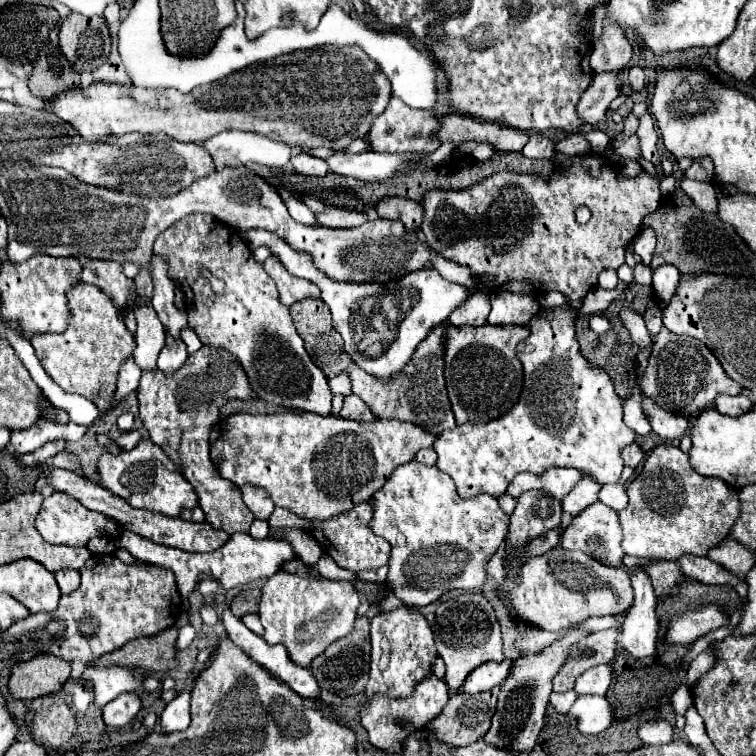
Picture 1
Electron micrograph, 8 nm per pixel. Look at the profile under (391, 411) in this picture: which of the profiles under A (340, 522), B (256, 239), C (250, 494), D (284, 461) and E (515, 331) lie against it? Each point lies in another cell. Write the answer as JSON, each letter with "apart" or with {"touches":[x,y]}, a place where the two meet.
{"A":"apart","B":{"touches":[404,366]},"C":"apart","D":{"touches":[409,422]},"E":{"touches":[444,378]}}

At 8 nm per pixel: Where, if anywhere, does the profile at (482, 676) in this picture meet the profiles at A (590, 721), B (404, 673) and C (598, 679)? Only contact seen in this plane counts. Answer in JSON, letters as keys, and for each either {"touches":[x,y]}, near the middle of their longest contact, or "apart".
{"A":"apart","B":"apart","C":"apart"}

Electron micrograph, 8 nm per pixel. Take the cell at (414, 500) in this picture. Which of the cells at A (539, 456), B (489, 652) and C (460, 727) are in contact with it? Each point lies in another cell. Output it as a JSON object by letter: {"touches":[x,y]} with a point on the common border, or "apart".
{"A":{"touches":[457,489]},"B":{"touches":[472,591]},"C":"apart"}

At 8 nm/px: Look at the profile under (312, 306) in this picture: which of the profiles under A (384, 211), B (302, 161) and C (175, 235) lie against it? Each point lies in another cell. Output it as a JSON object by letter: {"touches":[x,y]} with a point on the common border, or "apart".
{"A":"apart","B":"apart","C":{"touches":[304,345]}}

